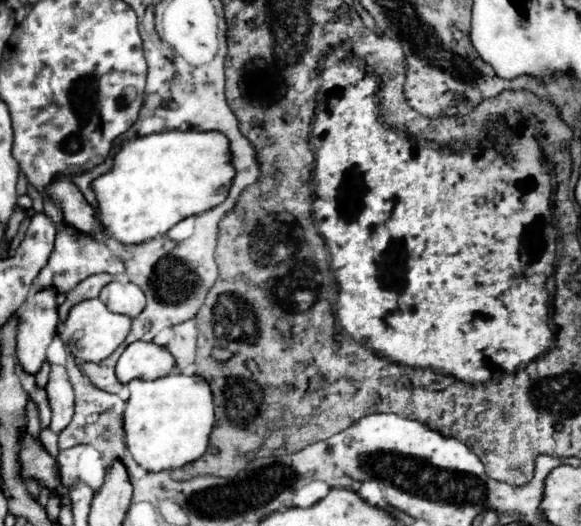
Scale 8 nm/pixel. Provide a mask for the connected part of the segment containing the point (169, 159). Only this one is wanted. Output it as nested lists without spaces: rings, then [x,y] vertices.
[[[171,130],[123,140],[109,172],[91,182],[105,234],[121,244],[139,244],[165,234],[179,220],[201,214],[227,198],[235,176],[229,140],[221,132]]]

